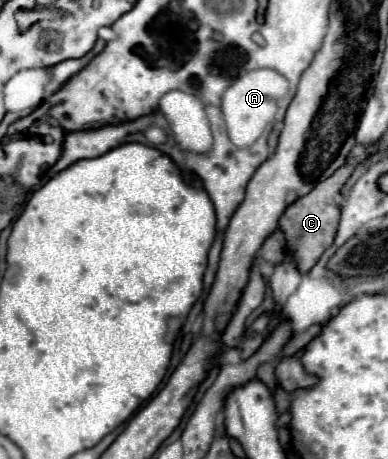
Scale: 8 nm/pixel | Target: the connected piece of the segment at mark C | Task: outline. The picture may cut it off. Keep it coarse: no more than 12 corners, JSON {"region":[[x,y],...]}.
{"region":[[362,146],[280,216],[288,250],[306,274],[332,244],[340,218],[334,194],[354,166]]}

